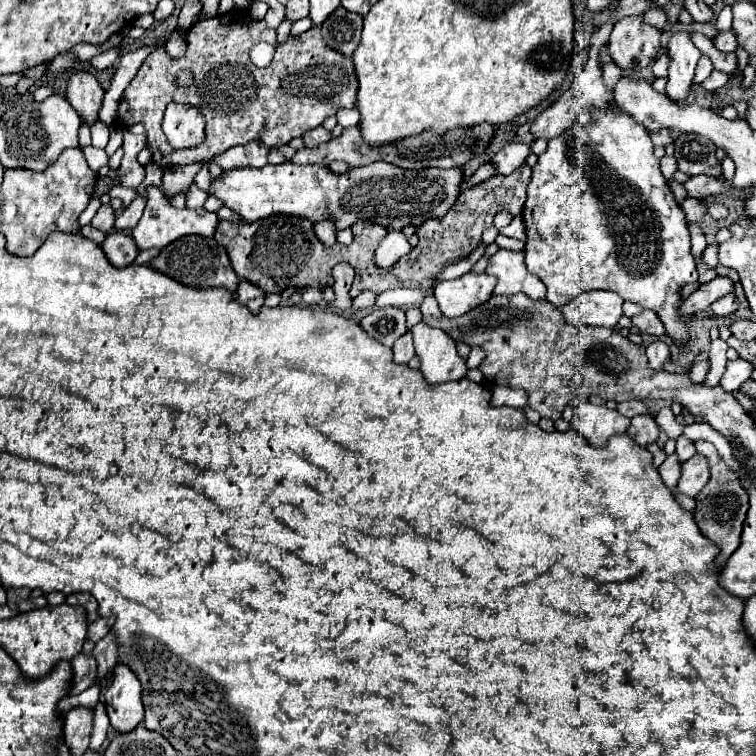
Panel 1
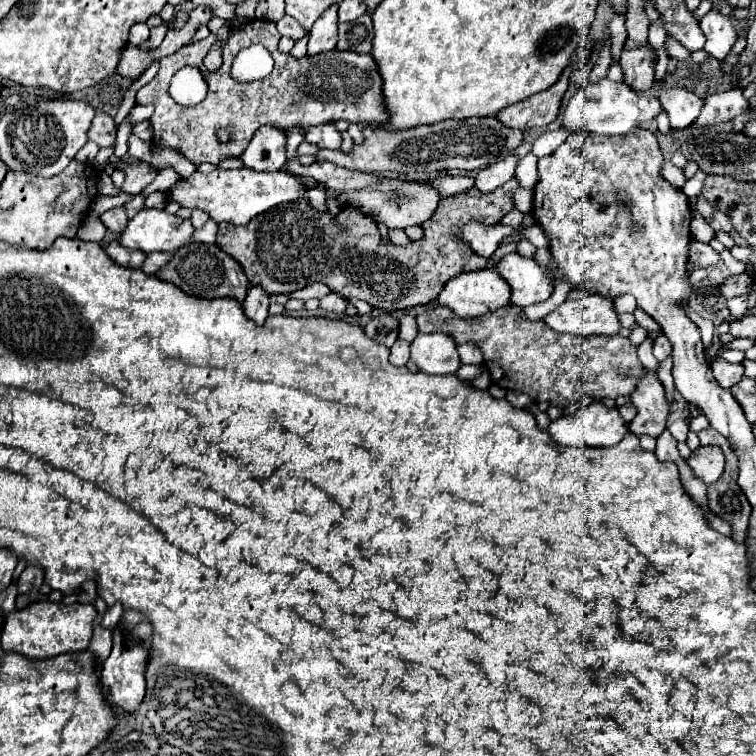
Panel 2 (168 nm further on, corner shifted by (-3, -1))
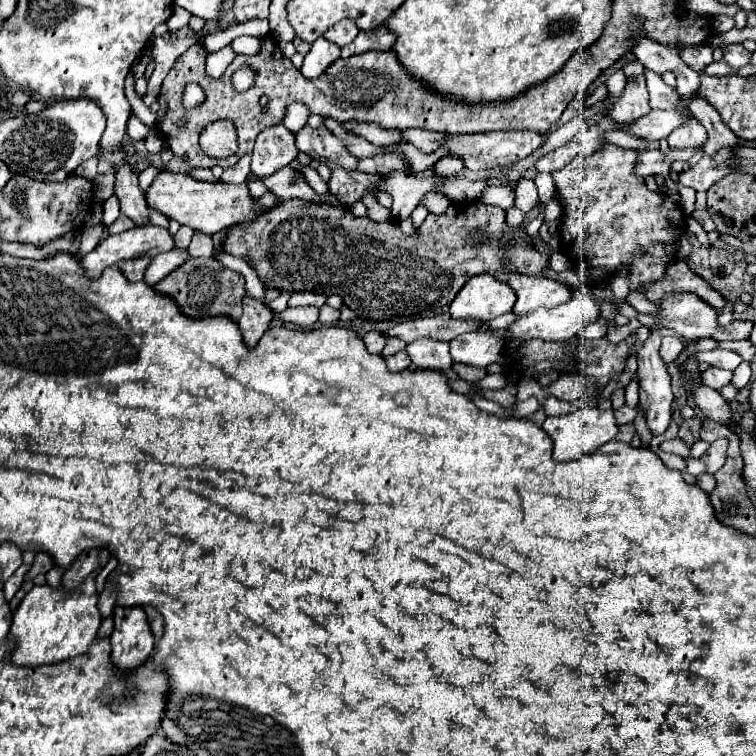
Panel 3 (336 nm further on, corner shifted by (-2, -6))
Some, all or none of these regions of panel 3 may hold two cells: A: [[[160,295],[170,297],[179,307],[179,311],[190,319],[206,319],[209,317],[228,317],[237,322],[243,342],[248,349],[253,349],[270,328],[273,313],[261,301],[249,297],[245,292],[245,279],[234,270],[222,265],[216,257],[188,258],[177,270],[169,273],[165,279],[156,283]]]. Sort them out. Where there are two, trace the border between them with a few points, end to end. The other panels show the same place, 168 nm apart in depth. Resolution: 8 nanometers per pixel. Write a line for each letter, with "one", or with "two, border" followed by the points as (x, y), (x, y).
A: two, border (245, 293), (241, 299), (241, 315), (237, 322)

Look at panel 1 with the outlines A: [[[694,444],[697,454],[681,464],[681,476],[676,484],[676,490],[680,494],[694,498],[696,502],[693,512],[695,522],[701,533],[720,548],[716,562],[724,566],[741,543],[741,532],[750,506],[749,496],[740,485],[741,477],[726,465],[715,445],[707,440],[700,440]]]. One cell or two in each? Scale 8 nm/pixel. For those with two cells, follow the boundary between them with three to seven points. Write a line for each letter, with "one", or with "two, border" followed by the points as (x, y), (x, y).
A: two, border (697, 454), (700, 453), (706, 459), (709, 466), (709, 478), (693, 497)

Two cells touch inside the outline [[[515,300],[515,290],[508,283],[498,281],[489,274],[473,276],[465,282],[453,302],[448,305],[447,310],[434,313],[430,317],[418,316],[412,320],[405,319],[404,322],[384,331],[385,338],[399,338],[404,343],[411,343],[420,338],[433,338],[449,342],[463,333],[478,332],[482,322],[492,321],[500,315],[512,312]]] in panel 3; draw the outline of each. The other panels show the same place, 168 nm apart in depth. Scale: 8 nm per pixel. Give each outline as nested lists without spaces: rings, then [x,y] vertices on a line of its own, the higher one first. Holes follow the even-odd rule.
[[[482,274],[470,277],[447,312],[453,319],[480,322],[492,321],[500,315],[512,312],[516,293],[508,283]]]
[[[445,310],[430,317],[405,319],[404,322],[384,331],[384,334],[385,338],[399,338],[404,343],[411,343],[420,338],[449,342],[463,333],[478,332],[481,324],[480,321],[453,319]]]

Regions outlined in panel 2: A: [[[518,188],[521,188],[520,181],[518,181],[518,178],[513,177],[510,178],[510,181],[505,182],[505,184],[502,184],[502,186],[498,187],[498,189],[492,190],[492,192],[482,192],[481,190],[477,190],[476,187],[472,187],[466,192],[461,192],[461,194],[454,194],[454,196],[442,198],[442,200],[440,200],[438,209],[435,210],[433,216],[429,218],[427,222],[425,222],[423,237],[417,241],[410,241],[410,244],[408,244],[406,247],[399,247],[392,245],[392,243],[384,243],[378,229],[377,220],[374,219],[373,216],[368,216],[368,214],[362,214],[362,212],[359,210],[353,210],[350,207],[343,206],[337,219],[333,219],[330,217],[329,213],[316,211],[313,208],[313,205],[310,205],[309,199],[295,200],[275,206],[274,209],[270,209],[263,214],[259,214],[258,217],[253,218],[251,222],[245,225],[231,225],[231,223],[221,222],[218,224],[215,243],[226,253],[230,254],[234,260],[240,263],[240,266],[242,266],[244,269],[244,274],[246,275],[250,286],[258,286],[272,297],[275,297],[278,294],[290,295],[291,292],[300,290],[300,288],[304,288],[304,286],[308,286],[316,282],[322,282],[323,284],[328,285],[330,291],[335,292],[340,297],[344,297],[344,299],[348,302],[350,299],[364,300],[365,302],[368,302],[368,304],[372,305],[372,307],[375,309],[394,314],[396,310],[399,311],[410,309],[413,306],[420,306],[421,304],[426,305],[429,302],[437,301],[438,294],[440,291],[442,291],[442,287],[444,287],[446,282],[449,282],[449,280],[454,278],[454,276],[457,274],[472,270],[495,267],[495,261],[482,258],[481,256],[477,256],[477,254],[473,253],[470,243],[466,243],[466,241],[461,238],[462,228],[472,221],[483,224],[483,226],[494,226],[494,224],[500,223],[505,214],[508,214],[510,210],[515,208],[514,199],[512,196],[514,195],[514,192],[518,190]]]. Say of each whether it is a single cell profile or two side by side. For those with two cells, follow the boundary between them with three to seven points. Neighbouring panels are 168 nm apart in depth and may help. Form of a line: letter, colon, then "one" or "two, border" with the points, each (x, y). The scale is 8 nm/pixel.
A: one

